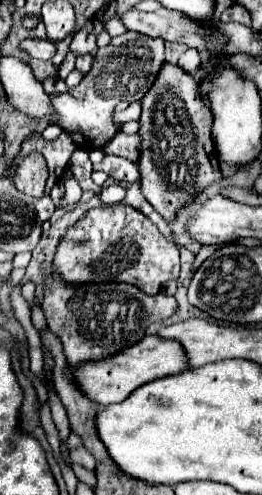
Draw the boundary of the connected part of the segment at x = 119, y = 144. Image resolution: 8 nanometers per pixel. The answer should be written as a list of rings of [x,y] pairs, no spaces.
[[[118,133],[106,147],[104,147],[106,153],[112,153],[112,155],[120,155],[120,157],[126,157],[130,161],[136,161],[138,159],[138,135],[124,135],[124,133]]]

